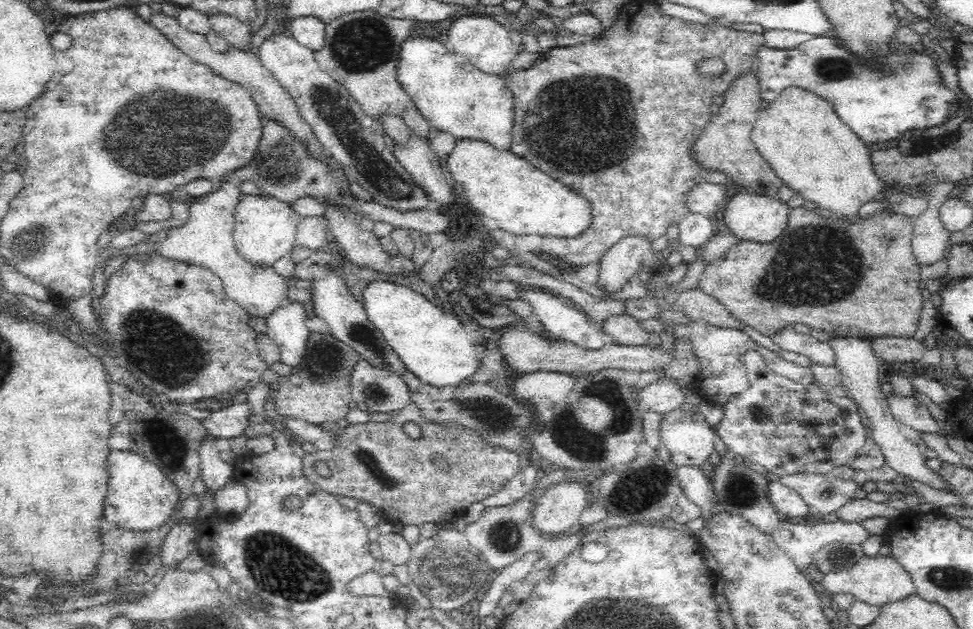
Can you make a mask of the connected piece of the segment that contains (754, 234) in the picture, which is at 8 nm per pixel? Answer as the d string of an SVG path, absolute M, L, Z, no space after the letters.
M736 193L727 203L724 212L724 221L730 229L730 233L734 234L740 241L754 241L760 244L776 241L784 230L787 230L791 209L786 203L778 201L776 197L767 197L761 194Z

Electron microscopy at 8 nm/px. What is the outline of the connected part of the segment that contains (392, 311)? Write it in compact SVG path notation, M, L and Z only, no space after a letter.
M372 282L364 290L362 305L366 309L368 320L382 333L388 346L398 355L406 369L412 371L424 383L430 386L458 386L470 380L488 357L488 334L474 318L464 316L458 311L460 318L452 314L452 309L442 308L422 294L414 293L410 288L394 285L390 282Z

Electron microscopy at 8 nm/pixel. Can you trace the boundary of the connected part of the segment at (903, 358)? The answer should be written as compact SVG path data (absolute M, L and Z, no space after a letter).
M904 337L869 338L870 349L874 357L886 363L908 363L920 361L930 366L940 365L941 350L937 347L926 348L923 341Z

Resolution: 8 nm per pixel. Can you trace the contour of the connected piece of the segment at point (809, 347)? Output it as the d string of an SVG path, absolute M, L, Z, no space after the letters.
M784 327L771 336L772 342L780 349L808 357L812 364L835 366L836 354L827 342L819 341L811 335L798 333L791 327Z

